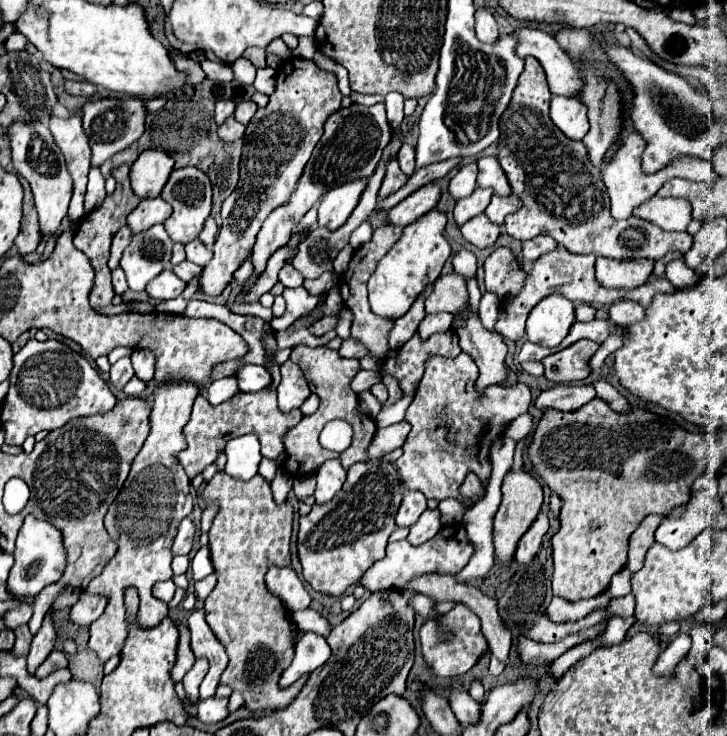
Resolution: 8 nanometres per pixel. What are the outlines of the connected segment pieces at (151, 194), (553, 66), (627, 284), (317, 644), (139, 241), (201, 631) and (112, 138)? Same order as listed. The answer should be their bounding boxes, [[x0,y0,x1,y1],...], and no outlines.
[[131,150,175,198],[513,26,581,96],[597,258,655,290],[279,632,331,686],[121,224,173,290],[189,610,227,698],[83,98,145,168]]

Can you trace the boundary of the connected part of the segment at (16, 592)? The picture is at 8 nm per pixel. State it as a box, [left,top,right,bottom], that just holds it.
[7,516,65,596]

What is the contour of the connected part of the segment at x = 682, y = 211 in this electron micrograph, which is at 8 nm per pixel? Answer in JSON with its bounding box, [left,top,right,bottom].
[633,196,693,232]

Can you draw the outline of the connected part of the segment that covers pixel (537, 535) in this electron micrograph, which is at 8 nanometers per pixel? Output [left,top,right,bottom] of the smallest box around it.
[515,512,549,566]

